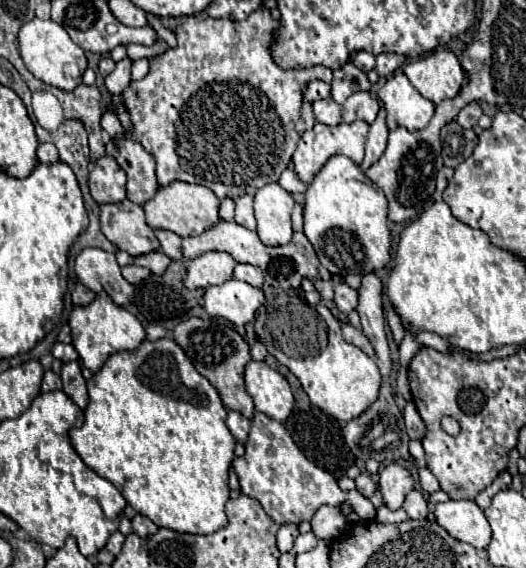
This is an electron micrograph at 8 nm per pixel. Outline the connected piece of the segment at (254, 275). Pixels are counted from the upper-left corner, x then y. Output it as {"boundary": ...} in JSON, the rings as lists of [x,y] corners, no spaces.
{"boundary":[[[236,264],[236,268],[234,268],[234,278],[244,280],[244,282],[248,282],[250,286],[256,286],[256,288],[260,288],[262,282],[264,282],[264,276],[262,276],[260,268],[256,268],[256,266],[252,266],[252,264]]]}

